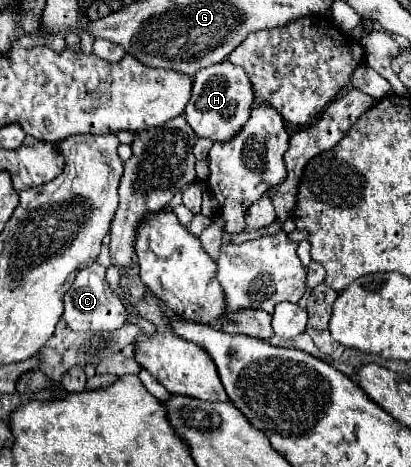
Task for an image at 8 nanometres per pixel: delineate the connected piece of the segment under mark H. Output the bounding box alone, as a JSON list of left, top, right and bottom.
[186,61,254,141]

